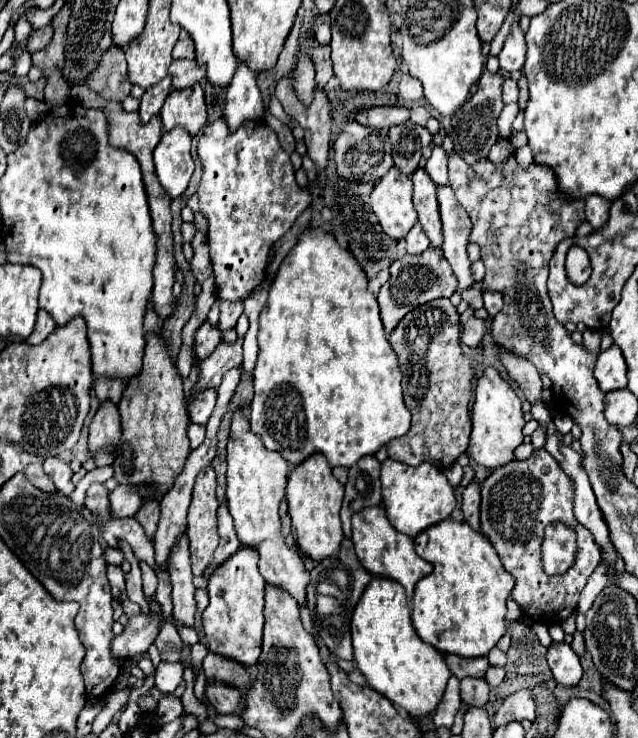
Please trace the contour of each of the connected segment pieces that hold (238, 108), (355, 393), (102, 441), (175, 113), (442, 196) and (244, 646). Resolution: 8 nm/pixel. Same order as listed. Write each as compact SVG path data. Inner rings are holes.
M239 62L233 80L229 84L227 100L225 100L225 120L229 122L229 128L235 130L245 120L263 118L263 98L257 86L257 72L251 70L245 62Z
M309 228L299 234L297 244L279 266L259 322L259 356L253 372L255 396L249 422L269 450L279 452L293 466L313 452L323 452L331 466L353 466L357 458L375 454L383 444L409 430L411 414L401 394L401 372L379 318L377 298L367 290L361 264L351 250L339 246L333 234L323 228Z
M105 402L105 406L99 406L89 426L89 448L97 452L97 458L95 458L97 466L113 462L113 456L103 454L103 448L109 444L117 444L119 440L121 440L119 410L117 406L113 406L113 402Z
M193 84L191 88L173 90L163 108L161 108L163 130L171 130L175 126L183 126L191 136L195 136L207 122L207 108L203 98L203 86Z
M437 186L437 200L439 200L439 212L443 222L443 254L449 260L459 286L469 288L473 284L471 276L471 262L467 258L467 242L469 242L469 230L471 220L463 206L453 198L453 190L449 186Z
M241 546L237 554L229 556L213 576L209 576L209 606L203 612L203 630L209 642L209 648L217 654L231 656L237 662L251 666L261 654L263 640L263 588L265 578L257 568L257 550L251 546Z

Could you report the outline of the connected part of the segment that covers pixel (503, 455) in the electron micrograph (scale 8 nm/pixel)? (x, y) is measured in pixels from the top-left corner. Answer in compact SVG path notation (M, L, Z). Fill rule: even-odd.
M485 366L481 376L475 382L475 400L471 408L471 442L467 448L467 456L471 456L477 464L495 470L507 462L511 462L513 450L523 442L523 412L521 412L521 398L517 392L503 380L497 368Z

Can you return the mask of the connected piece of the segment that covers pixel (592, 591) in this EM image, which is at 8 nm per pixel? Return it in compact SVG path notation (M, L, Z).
M601 562L597 568L595 568L595 572L589 576L589 580L587 580L587 586L583 588L583 592L581 592L581 598L579 598L579 606L577 606L577 612L579 614L585 614L587 610L589 610L589 606L593 604L593 600L595 600L595 596L607 586L611 582L611 578L607 576L607 570L605 570L605 564Z

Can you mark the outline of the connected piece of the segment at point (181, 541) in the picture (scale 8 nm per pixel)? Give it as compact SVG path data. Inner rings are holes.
M187 534L177 538L177 546L173 546L173 554L169 554L169 576L173 584L173 614L185 624L193 626L195 618L195 586L191 574L191 552Z

